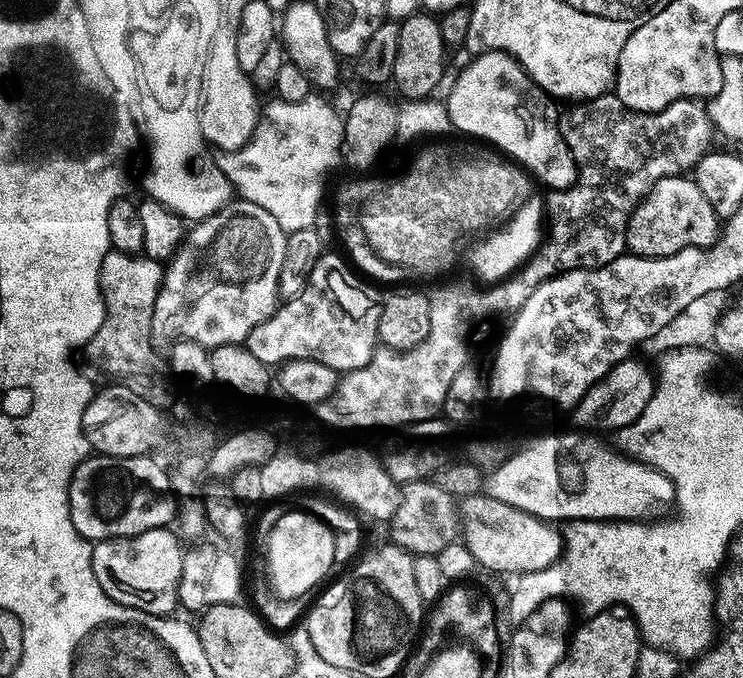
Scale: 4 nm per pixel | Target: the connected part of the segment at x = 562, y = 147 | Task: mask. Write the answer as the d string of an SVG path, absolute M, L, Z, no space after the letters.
M483 52L469 61L446 97L452 128L497 144L505 157L512 156L508 158L539 183L541 180L545 189L569 188L576 181L576 157L564 141L557 101L539 88L507 52Z

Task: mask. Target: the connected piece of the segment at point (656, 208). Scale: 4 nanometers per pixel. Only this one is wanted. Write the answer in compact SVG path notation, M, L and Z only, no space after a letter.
M664 176L648 191L647 196L637 204L628 223L627 251L633 256L669 256L678 254L678 250L687 248L708 248L716 242L722 227L721 221L714 214L706 194L702 194L695 179L683 176Z

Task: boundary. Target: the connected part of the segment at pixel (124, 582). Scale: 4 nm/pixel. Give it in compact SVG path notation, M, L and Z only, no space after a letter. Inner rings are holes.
M171 527L146 530L137 536L113 536L110 540L98 540L92 544L92 569L98 586L114 602L134 610L146 610L146 614L171 617L178 608L178 582L182 578L182 558L185 549L180 548L181 537L172 533Z

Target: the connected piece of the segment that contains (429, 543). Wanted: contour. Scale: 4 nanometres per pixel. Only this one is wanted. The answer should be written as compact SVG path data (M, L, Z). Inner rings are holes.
M431 479L415 480L400 489L398 510L390 521L391 543L405 548L413 556L437 556L442 546L450 546L458 540L458 504L450 494L433 484Z

